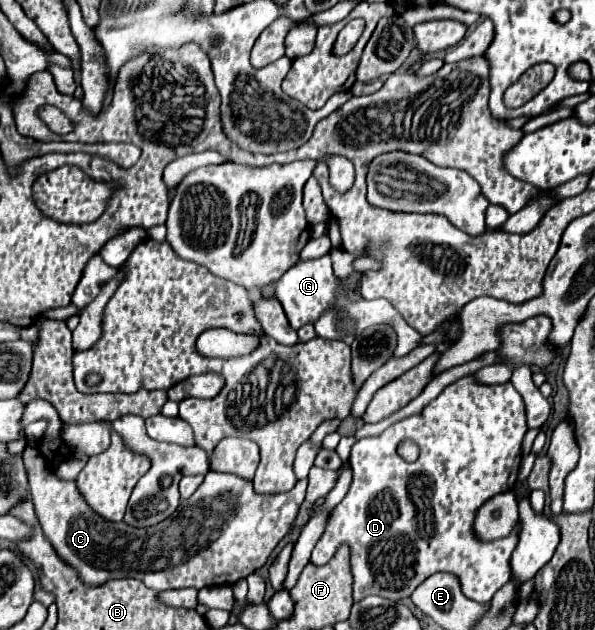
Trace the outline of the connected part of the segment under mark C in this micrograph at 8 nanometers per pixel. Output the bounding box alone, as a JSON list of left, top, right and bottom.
[23,444,307,592]

